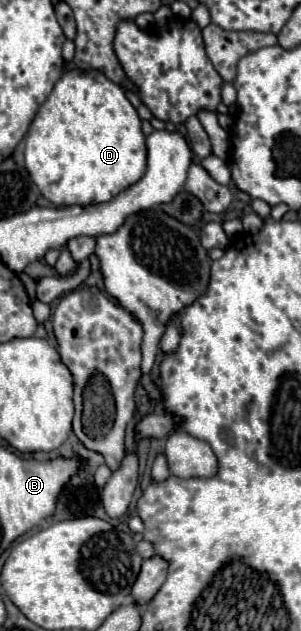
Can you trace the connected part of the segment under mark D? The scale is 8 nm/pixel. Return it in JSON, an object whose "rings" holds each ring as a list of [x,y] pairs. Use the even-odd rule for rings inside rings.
{"rings":[[[67,71],[53,87],[25,135],[25,167],[41,195],[57,205],[97,205],[137,183],[145,173],[145,137],[123,89],[101,71]]]}

